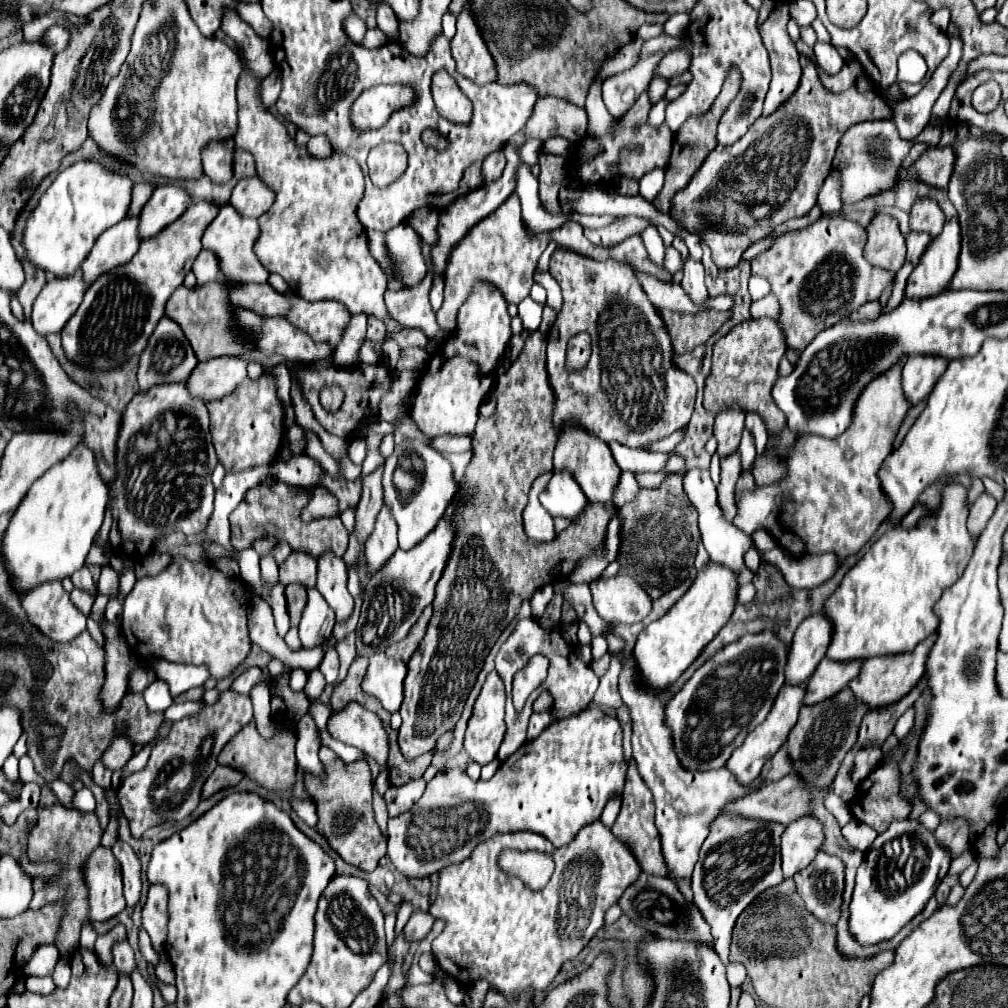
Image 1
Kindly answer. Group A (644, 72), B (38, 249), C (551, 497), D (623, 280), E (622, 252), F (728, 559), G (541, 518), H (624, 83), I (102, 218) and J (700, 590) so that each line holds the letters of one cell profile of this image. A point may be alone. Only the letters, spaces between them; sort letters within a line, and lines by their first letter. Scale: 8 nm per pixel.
A H
B I
C
D
E
F
G
J

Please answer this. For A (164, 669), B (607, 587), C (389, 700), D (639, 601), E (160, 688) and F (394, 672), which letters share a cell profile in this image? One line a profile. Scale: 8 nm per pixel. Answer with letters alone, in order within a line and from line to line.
A
B D
C F
E

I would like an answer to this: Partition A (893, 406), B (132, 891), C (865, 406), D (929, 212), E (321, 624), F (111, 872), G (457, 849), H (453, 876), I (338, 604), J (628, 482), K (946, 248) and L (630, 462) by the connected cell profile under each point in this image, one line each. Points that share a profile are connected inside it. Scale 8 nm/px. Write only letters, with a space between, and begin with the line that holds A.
A C
B
D
E
F
G
H
I
J
K
L

